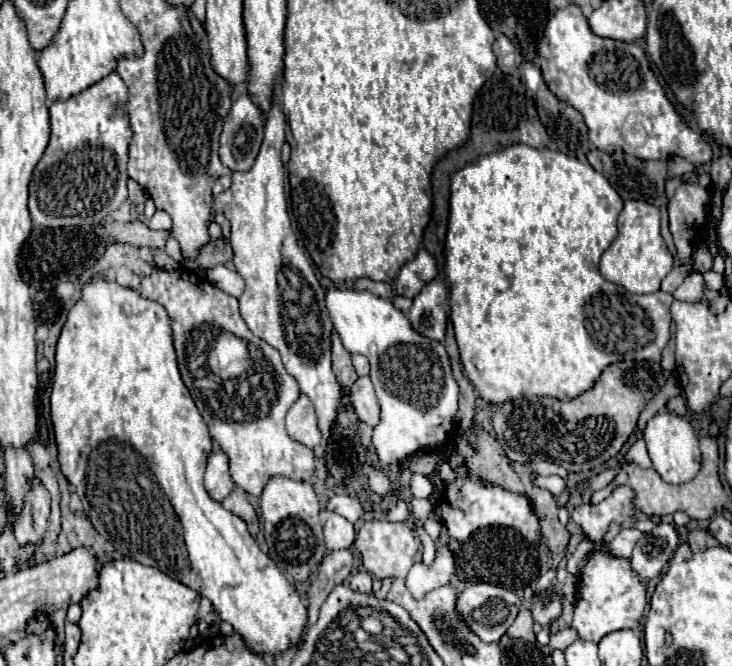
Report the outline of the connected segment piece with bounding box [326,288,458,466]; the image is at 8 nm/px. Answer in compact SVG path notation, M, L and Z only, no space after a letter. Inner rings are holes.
M328 288L326 290L326 308L334 330L338 332L344 348L350 354L364 354L370 360L370 380L376 390L376 398L380 402L380 422L374 426L372 444L380 462L392 466L400 464L414 452L424 448L438 448L442 446L450 432L454 430L452 418L458 410L458 384L452 378L450 362L444 344L436 340L428 340L418 332L412 332L406 314L396 310L390 300L374 296L368 290L354 290L354 288ZM360 314L380 314L380 318L362 318Z

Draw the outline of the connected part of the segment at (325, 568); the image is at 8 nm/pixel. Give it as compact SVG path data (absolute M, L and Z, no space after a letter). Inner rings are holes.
M336 550L330 552L322 558L316 574L310 578L310 586L308 586L308 620L304 630L312 628L318 620L318 612L322 602L326 600L328 592L336 586L348 580L350 572L352 572L352 552L350 550Z

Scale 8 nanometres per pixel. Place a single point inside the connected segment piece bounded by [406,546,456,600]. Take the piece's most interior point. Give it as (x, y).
(421, 579)

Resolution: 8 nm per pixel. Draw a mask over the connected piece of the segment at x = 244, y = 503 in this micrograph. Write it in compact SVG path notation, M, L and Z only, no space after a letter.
M230 492L230 496L222 502L222 506L226 508L226 510L230 510L232 514L236 514L236 516L240 516L246 524L248 524L248 530L250 530L250 534L256 538L256 534L258 534L258 530L260 530L260 524L258 524L258 516L256 516L256 512L254 512L254 508L250 506L250 502L246 500L246 496L242 494L242 492Z

